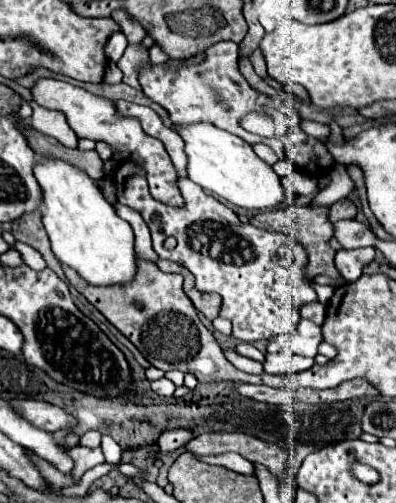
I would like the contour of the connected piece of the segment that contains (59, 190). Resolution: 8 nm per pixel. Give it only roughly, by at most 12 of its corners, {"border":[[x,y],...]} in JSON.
{"border":[[61,160],[33,172],[55,256],[93,286],[137,274],[133,230]]}

